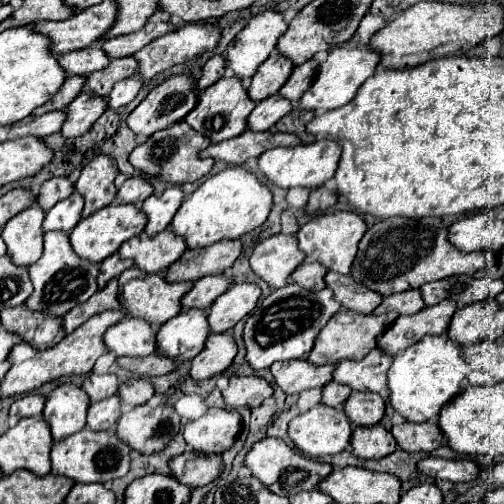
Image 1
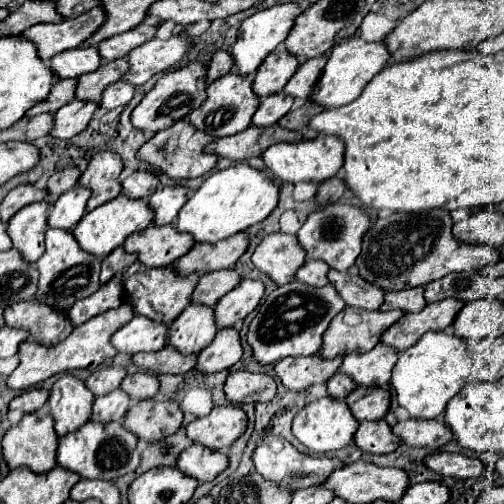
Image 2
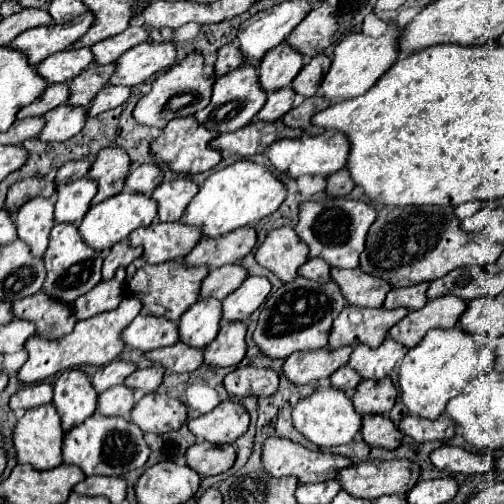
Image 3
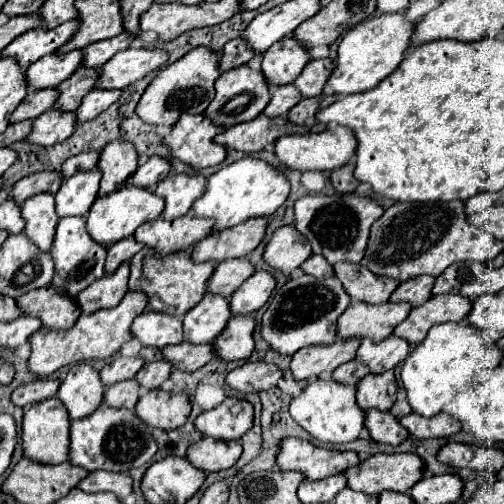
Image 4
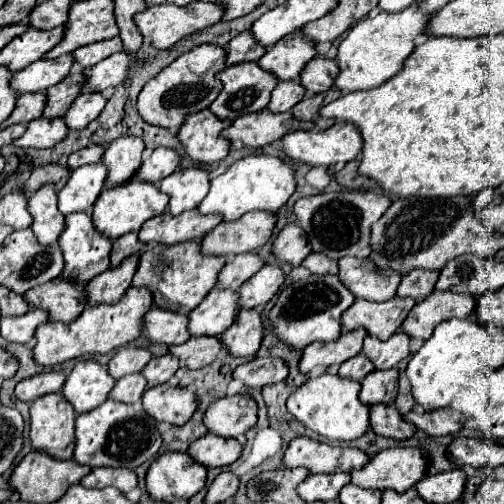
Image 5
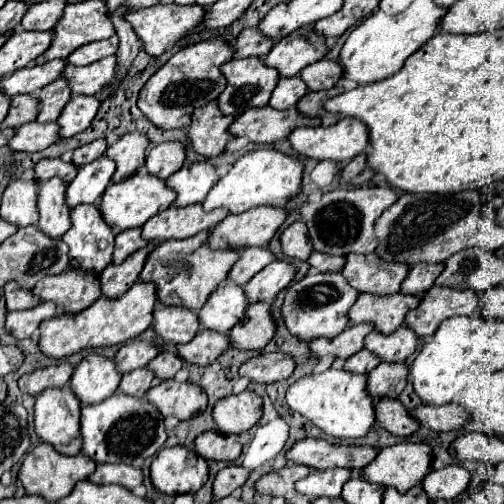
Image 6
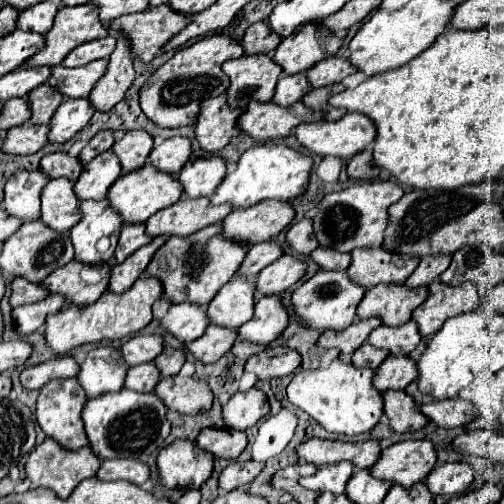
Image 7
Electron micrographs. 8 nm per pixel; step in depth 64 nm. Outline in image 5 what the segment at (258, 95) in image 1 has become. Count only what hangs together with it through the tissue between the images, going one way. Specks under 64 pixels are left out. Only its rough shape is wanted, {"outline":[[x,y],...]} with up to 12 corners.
{"outline":[[300,30],[258,60],[278,80],[296,80],[316,56]]}

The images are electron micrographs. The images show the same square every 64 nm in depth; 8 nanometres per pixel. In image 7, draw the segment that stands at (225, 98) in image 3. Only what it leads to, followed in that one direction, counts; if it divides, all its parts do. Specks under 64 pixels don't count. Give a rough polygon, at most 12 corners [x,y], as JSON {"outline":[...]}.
{"outline":[[266,54],[228,60],[228,106],[268,102],[282,72]]}

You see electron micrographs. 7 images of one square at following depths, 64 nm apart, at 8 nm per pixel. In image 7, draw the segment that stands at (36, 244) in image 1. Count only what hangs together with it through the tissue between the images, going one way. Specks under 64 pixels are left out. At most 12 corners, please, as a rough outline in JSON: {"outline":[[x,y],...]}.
{"outline":[[52,178],[42,190],[42,222],[68,232],[80,220],[72,182]]}

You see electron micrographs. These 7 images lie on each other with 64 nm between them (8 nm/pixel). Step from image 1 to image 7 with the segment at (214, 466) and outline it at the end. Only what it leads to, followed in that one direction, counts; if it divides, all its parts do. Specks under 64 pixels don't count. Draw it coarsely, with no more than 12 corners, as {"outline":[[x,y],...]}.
{"outline":[[204,428],[196,444],[214,458],[236,460],[246,434]]}

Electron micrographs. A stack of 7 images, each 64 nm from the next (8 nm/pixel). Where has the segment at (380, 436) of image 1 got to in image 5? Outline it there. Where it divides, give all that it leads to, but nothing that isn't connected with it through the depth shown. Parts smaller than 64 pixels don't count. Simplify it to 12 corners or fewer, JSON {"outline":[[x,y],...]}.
{"outline":[[374,404],[370,428],[376,436],[406,440],[416,432],[394,406]]}

